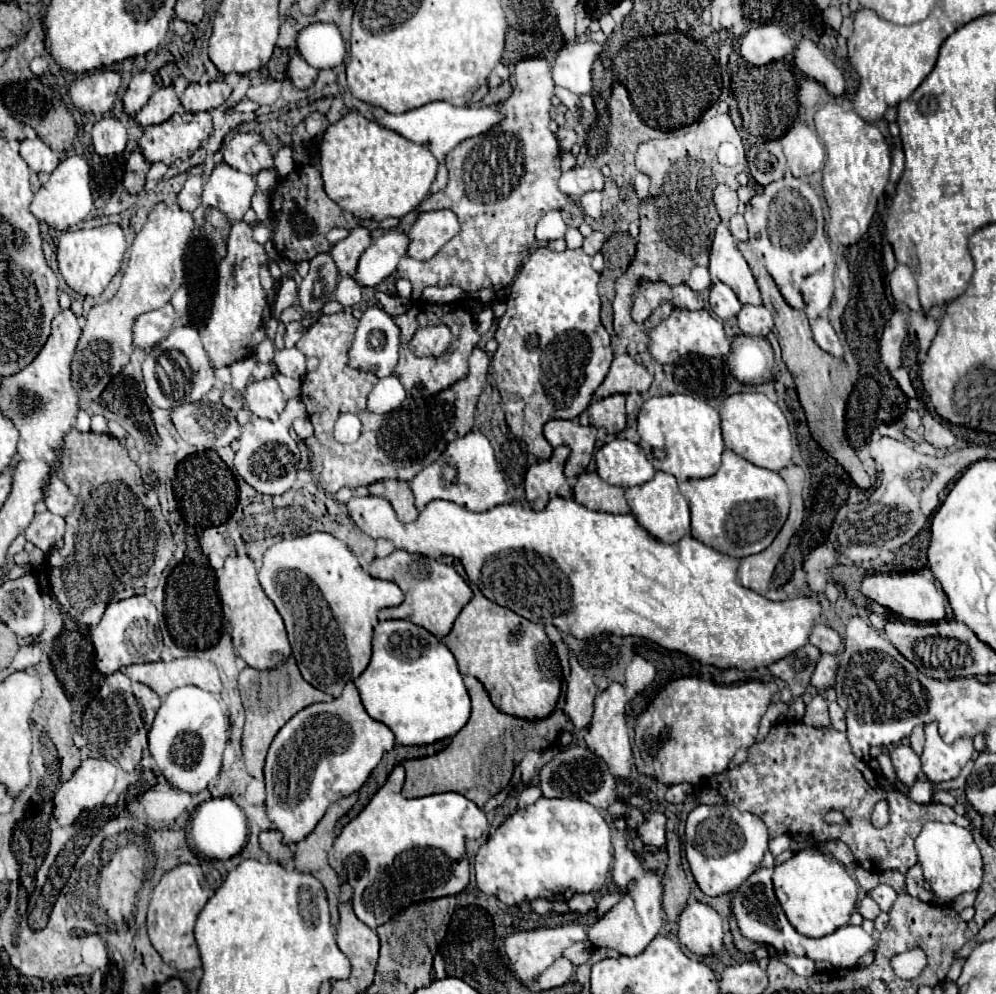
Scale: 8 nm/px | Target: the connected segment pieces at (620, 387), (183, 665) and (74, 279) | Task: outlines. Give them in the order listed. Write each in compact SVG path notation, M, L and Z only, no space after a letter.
M615 355L605 381L595 391L595 399L605 399L615 393L645 393L651 381L653 377L643 365L637 365L629 355Z
M183 657L175 661L155 661L125 667L123 673L137 683L149 685L159 697L165 697L177 687L195 685L213 695L221 691L219 671L211 661L199 657Z
M103 225L95 229L65 231L57 245L57 263L65 283L83 297L99 297L111 277L121 269L125 255L125 237L119 225Z

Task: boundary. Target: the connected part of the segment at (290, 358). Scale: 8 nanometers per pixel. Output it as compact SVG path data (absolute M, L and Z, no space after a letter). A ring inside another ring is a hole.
M295 347L293 349L281 349L281 351L275 351L275 357L273 357L273 363L277 367L277 371L285 377L293 377L293 379L303 379L303 375L307 373L305 371L305 355L301 351L297 351Z

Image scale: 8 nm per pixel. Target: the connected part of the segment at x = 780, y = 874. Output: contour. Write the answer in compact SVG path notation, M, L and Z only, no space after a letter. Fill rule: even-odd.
M809 847L809 849L799 851L795 857L791 857L789 861L775 867L772 880L774 891L783 891L785 893L785 897L781 901L781 907L783 907L785 915L787 915L789 923L801 935L823 937L823 935L829 935L831 931L835 931L835 929L849 923L851 911L855 909L855 903L857 903L857 881L847 873L847 867L843 863L839 863L835 857L823 853L821 849Z

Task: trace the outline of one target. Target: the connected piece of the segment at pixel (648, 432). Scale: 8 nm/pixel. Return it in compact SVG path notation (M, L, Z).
M673 394L665 397L651 397L643 403L637 417L637 431L641 435L639 445L643 447L647 459L653 463L657 471L665 471L677 477L677 481L685 479L703 479L715 475L721 465L723 439L721 439L721 419L719 413L707 405L707 401L697 395Z

